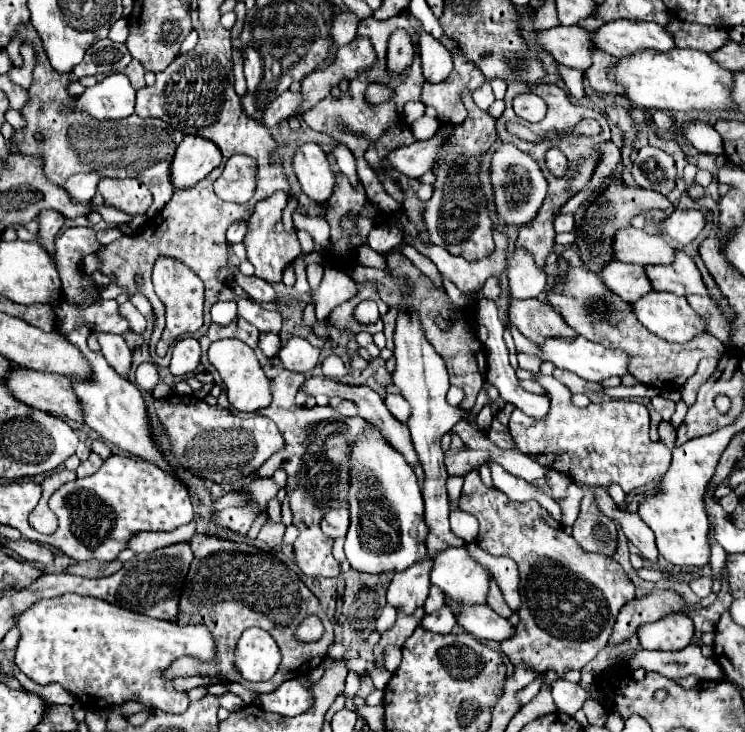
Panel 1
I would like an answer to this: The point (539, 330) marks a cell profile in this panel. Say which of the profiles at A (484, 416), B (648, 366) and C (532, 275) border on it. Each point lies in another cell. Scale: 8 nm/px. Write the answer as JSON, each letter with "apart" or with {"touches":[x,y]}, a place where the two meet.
{"A":"apart","B":{"touches":[560,316]},"C":{"touches":[525,299]}}

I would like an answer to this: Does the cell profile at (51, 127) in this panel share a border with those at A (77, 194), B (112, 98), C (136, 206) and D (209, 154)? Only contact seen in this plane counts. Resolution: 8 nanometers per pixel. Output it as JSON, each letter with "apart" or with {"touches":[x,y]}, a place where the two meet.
{"A":{"touches":[82,172]},"B":{"touches":[97,117]},"C":{"touches":[138,181]},"D":{"touches":[170,164]}}

